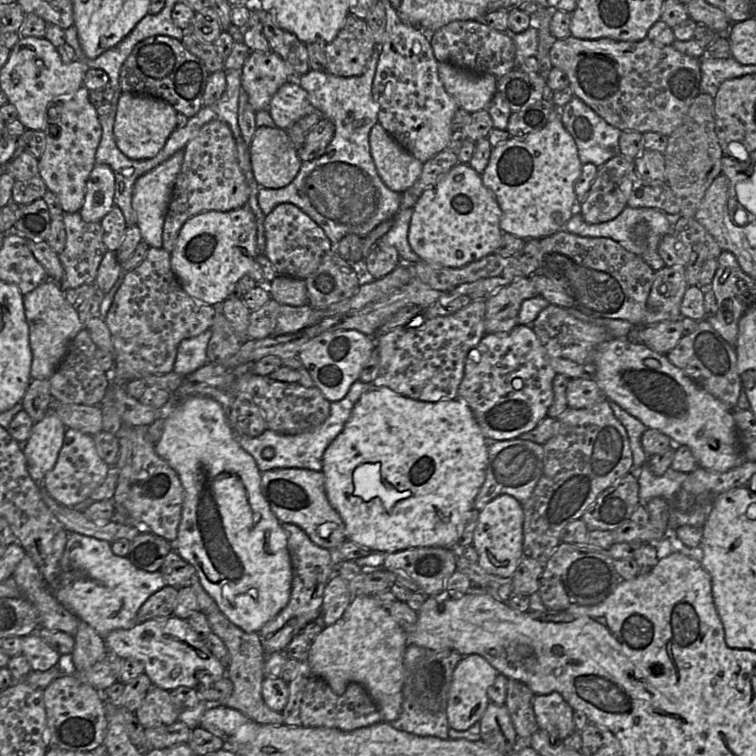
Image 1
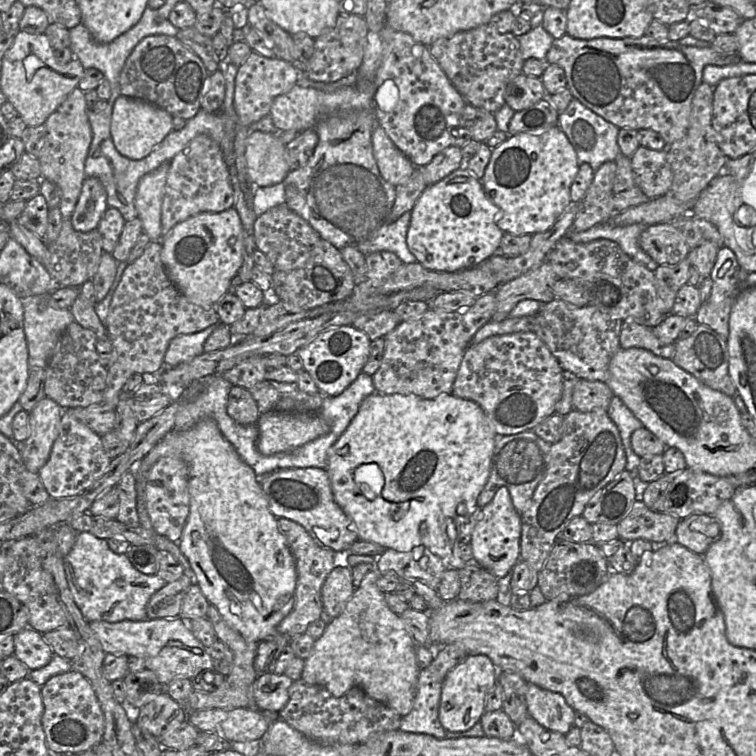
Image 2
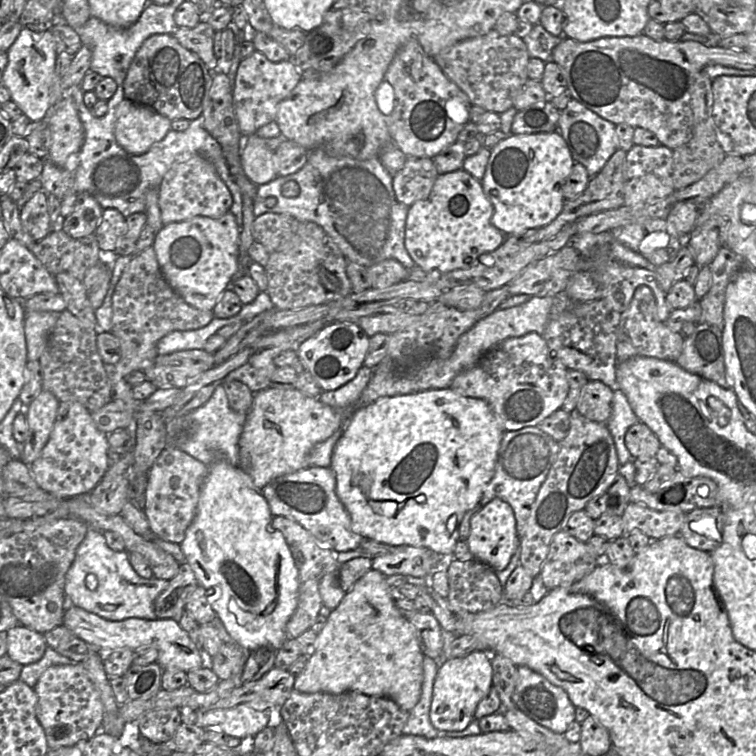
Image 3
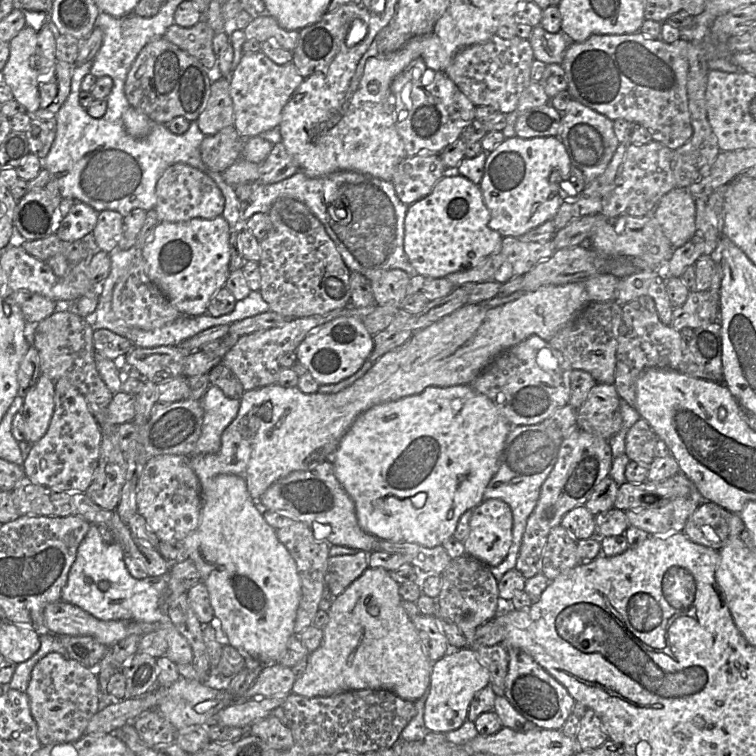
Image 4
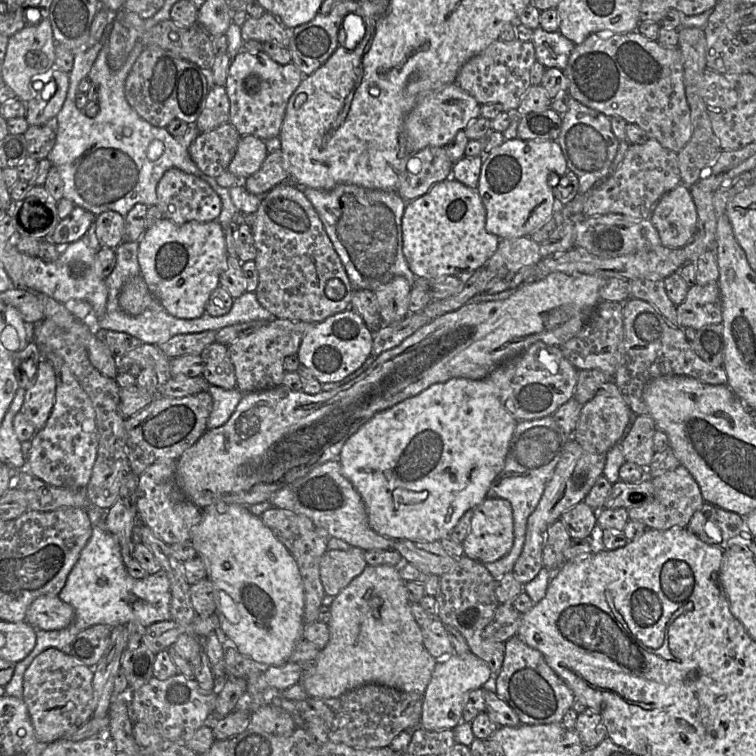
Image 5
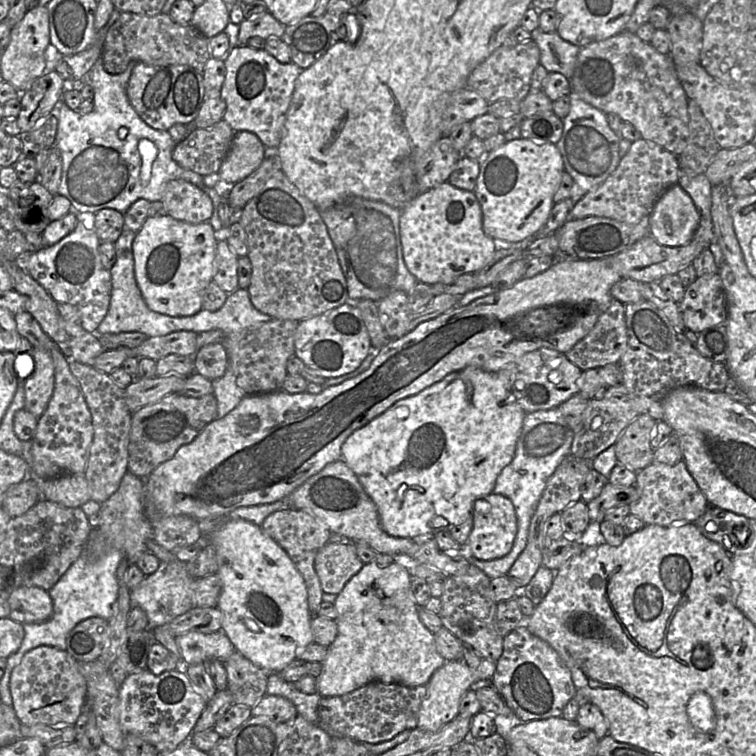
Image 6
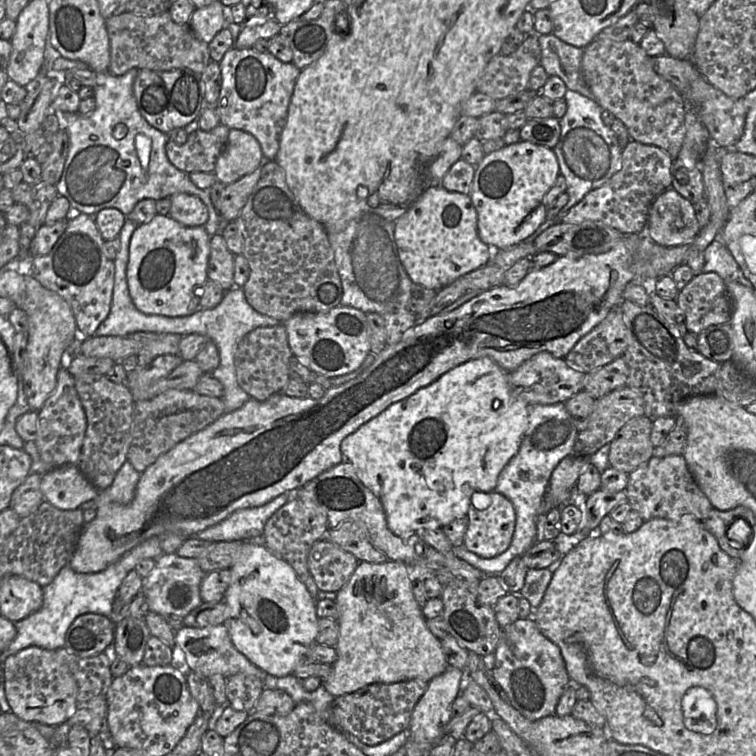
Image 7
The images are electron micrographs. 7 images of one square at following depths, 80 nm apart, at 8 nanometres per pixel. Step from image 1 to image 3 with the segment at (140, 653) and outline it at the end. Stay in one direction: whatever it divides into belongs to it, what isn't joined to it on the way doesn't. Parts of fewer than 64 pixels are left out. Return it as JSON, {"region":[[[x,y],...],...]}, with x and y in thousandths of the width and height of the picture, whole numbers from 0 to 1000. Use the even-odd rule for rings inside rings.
{"region":[[[89,800],[85,807],[83,828],[99,841],[124,854],[131,862],[142,864],[153,858],[181,857],[198,853],[209,860],[208,877],[214,886],[235,884],[242,889],[269,882],[265,861],[230,819],[193,820],[168,817],[160,821],[140,820],[99,800]]]}

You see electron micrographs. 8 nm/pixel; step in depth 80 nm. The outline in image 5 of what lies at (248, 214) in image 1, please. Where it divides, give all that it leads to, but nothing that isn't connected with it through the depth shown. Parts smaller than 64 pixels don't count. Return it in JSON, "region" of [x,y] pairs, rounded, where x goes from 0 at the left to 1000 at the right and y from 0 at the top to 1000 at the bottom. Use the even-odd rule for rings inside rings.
{"region":[[[212,290],[192,304],[183,321],[187,364],[218,410],[241,422],[262,421],[272,414],[271,403],[279,388],[291,377],[291,362],[299,354],[303,339],[298,308],[288,290],[242,296]]]}

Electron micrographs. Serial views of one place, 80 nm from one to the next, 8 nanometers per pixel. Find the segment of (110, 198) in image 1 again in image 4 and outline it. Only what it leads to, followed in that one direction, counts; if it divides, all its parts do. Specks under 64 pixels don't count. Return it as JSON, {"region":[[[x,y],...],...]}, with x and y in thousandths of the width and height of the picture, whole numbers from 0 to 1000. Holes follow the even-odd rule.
{"region":[[[101,266],[91,282],[78,294],[73,310],[83,319],[104,317],[122,308],[130,283],[119,271]]]}

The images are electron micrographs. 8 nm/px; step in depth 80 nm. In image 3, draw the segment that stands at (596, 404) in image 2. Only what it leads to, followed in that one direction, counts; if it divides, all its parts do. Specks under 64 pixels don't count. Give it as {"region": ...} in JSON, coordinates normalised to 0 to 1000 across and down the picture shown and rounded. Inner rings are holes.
{"region":[[[779,503],[769,515],[762,545],[782,557],[802,561],[810,548],[811,524],[808,512]]]}

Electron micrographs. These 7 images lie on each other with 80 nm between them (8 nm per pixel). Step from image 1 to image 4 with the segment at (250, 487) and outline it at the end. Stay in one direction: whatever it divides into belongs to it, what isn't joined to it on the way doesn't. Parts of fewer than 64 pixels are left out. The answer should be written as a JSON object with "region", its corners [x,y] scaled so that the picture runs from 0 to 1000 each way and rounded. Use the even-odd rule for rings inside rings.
{"region":[[[291,627],[276,636],[276,643],[267,647],[265,692],[242,718],[276,782],[283,813],[291,819],[304,853],[348,878],[368,878],[381,848],[392,841],[389,827],[398,794],[398,769],[389,738],[369,716],[361,697],[351,689],[320,631]]]}

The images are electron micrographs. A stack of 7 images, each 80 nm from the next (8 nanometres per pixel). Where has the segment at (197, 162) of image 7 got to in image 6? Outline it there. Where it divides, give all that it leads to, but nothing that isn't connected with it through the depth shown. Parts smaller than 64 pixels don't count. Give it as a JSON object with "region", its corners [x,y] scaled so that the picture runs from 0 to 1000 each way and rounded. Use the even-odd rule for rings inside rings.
{"region":[[[296,159],[272,171],[262,169],[231,193],[228,208],[241,222],[267,233],[288,229],[311,176]]]}

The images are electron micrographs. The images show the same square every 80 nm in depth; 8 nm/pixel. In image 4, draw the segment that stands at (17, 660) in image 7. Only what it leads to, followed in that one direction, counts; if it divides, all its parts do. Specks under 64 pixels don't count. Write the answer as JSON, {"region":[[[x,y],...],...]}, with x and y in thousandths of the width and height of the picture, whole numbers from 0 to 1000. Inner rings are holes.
{"region":[[[74,862],[62,865],[46,878],[33,915],[38,923],[41,946],[49,959],[50,976],[58,987],[103,979],[112,972],[119,951],[131,939],[132,910],[126,888],[99,873],[86,872]]]}

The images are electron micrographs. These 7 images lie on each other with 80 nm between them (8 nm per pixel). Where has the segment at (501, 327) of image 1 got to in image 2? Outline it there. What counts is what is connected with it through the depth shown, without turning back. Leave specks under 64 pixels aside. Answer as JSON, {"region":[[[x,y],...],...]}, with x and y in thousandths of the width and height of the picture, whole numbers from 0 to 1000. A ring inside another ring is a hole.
{"region":[[[718,347],[700,360],[663,376],[655,385],[656,406],[649,423],[664,425],[673,419],[683,402],[694,396],[724,401],[731,397],[731,377],[738,370],[730,352]]]}

